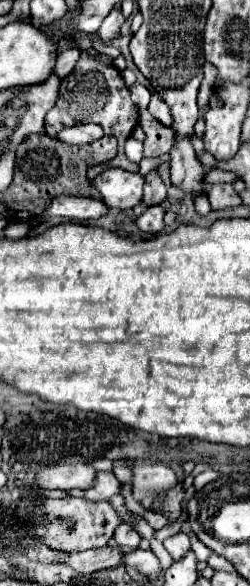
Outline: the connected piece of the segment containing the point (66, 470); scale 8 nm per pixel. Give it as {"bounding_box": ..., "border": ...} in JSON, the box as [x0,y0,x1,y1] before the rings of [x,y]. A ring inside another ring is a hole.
{"bounding_box":[36,462,96,490],"border":[[[84,462],[78,464],[54,464],[44,466],[36,474],[36,484],[46,490],[88,490],[96,470]]]}

